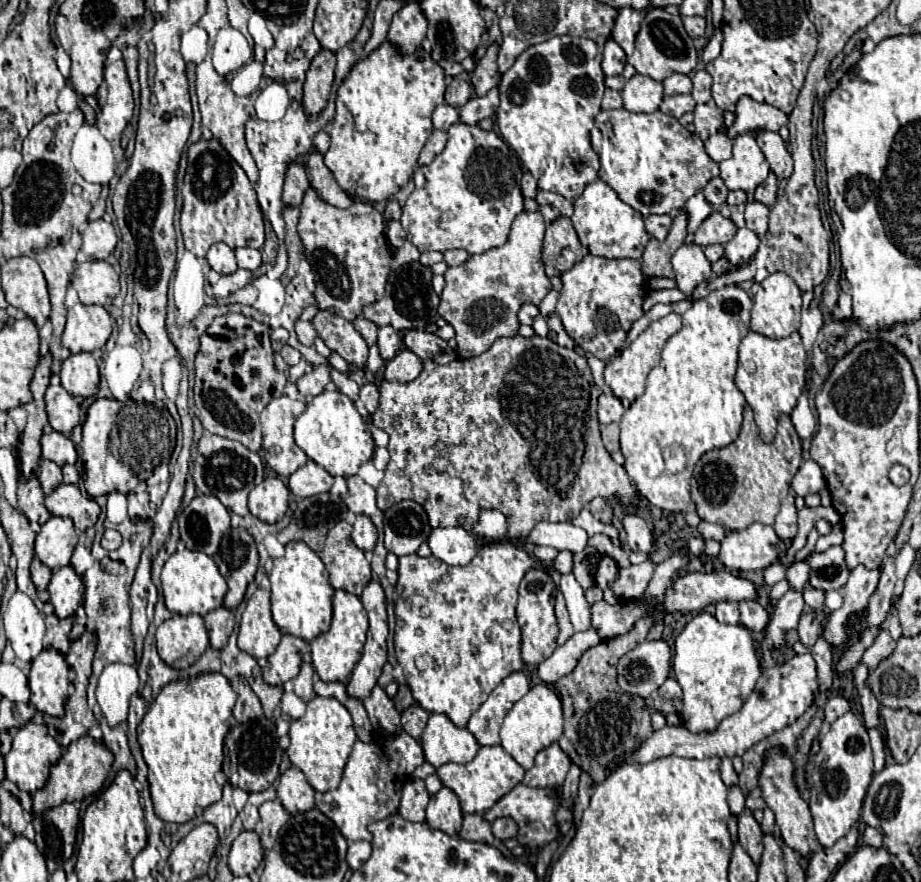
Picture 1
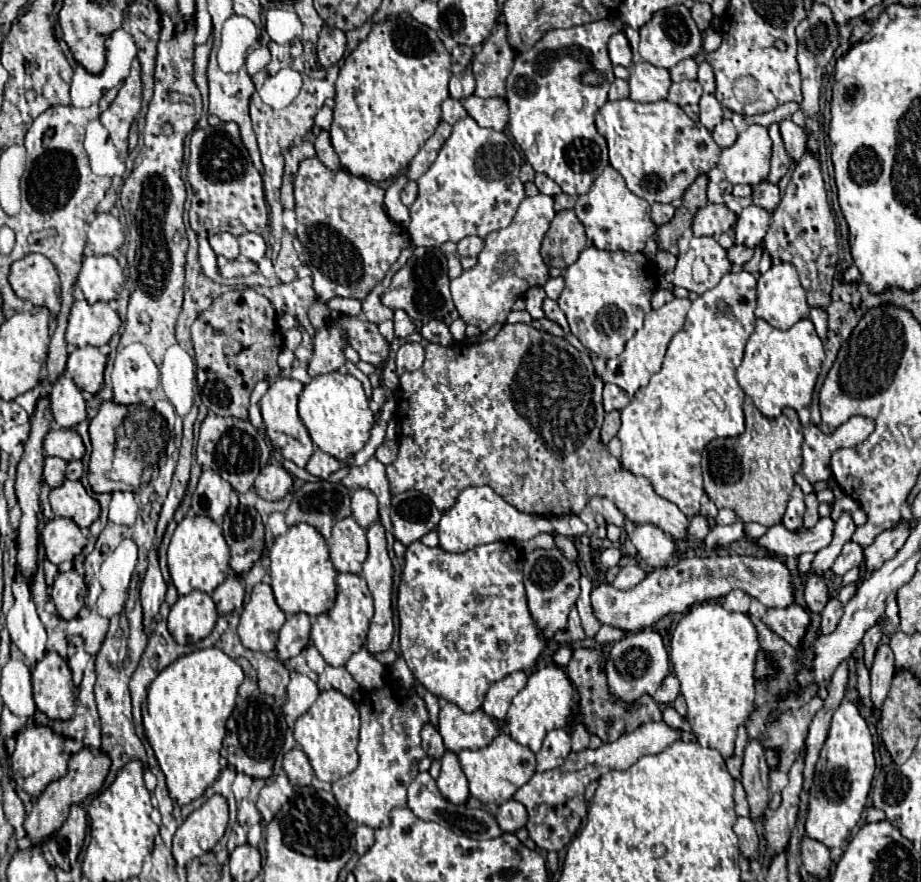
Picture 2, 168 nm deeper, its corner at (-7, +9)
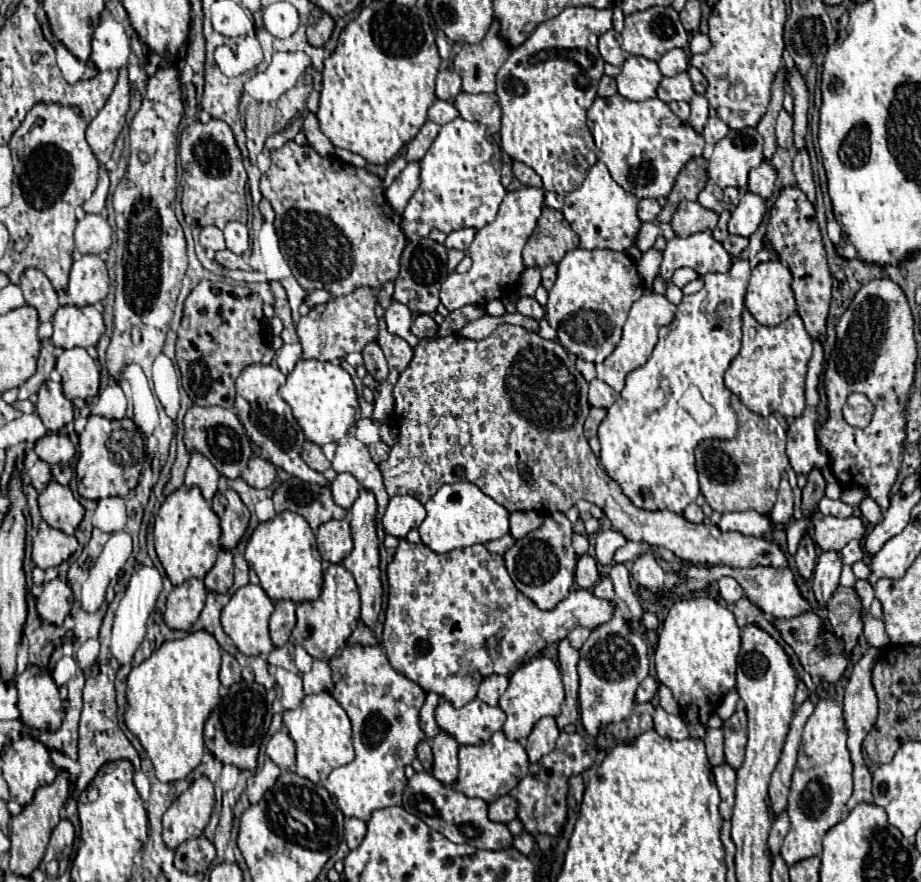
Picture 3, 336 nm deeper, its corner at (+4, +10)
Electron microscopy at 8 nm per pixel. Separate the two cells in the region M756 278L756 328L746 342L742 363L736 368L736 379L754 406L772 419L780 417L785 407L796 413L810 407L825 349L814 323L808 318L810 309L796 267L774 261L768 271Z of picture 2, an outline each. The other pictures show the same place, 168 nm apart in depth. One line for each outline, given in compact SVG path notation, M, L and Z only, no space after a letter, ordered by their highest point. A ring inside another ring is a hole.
M774 261L772 267L757 277L757 306L755 317L764 319L782 331L790 329L800 319L809 316L805 289L800 284L796 267L792 263Z
M808 317L784 331L757 318L756 328L746 342L742 363L736 368L736 379L745 396L752 399L764 416L777 418L783 414L785 407L796 413L810 407L824 358L824 344Z

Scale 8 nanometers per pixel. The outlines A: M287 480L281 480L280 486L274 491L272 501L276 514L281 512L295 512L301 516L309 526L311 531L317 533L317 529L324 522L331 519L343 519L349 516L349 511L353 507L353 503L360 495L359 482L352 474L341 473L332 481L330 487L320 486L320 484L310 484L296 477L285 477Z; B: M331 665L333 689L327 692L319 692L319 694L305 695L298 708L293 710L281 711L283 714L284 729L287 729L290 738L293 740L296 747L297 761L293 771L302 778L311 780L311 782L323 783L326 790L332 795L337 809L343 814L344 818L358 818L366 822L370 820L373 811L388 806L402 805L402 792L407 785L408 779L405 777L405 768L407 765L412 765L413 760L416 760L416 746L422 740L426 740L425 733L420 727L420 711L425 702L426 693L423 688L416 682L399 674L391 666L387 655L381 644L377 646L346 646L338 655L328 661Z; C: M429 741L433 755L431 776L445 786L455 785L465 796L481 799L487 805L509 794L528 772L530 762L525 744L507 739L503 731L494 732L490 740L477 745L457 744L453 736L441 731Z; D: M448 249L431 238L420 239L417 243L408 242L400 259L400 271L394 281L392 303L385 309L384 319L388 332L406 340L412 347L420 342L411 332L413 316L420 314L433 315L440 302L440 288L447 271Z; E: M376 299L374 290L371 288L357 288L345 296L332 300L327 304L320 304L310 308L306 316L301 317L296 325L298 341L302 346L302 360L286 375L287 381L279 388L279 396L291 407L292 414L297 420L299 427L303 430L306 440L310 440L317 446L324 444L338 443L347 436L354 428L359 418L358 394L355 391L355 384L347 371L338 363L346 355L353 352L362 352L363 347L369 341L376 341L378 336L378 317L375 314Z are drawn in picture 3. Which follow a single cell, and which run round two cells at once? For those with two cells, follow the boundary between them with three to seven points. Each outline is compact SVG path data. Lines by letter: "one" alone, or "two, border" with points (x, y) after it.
A: two, border (330, 486), (332, 499), (348, 512)
B: two, border (330, 691), (330, 695), (350, 719), (354, 758), (350, 762), (336, 767), (323, 782)
C: two, border (460, 745), (457, 751), (457, 777), (455, 784)
D: two, border (392, 301), (399, 301), (413, 315)
E: two, border (302, 359), (333, 360), (337, 362)

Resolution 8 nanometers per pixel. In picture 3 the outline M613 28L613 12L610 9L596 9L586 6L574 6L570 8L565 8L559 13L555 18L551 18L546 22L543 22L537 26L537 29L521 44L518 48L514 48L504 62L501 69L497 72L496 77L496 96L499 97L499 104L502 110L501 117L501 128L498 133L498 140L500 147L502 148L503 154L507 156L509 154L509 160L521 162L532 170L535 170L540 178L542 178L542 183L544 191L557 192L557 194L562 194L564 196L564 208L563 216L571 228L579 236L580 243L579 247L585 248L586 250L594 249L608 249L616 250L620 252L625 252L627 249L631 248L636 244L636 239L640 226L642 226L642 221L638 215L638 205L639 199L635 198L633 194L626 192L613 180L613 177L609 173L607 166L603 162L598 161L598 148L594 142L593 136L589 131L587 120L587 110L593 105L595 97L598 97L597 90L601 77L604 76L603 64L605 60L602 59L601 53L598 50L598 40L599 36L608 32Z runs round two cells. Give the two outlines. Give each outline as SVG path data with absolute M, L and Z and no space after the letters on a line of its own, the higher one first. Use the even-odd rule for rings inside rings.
M574 6L570 8L565 8L559 13L555 18L551 18L546 22L543 22L537 26L537 29L521 44L518 48L514 48L504 62L501 69L497 72L496 77L496 96L499 97L499 104L502 110L501 117L501 128L498 133L498 140L500 147L502 148L503 154L507 156L509 154L509 160L521 162L532 170L535 170L540 178L542 178L542 183L544 191L557 192L557 194L562 194L566 197L567 194L579 188L585 178L587 178L587 173L589 169L593 167L598 162L598 148L594 142L593 136L589 131L587 120L587 110L593 105L595 97L598 97L597 90L601 77L604 76L603 64L605 60L602 59L601 53L598 50L598 40L599 36L608 32L613 28L613 12L610 9L596 9L586 6Z
M598 161L587 173L583 184L564 197L563 216L579 236L579 247L586 250L608 249L625 252L636 244L642 221L638 215L639 199L613 180L607 166Z

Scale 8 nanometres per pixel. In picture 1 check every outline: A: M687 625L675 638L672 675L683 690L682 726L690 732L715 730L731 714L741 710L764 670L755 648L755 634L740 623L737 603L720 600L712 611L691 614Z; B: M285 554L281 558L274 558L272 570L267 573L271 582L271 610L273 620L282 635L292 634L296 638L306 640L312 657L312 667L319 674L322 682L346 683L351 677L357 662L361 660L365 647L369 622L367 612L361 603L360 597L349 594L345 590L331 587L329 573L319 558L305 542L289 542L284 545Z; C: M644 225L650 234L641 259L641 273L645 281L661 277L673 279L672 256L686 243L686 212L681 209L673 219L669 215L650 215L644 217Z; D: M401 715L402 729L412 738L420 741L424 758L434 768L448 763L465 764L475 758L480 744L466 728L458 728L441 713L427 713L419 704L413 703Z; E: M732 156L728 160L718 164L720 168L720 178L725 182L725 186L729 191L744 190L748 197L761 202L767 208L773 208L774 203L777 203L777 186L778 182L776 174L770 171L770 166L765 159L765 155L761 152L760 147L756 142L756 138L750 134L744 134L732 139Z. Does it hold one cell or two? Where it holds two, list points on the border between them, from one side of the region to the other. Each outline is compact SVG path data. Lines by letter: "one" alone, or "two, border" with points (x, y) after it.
A: two, border (712, 610), (714, 617), (718, 621), (732, 624), (739, 623)
B: two, border (335, 589), (331, 598), (332, 615), (330, 625), (327, 630), (315, 637), (309, 644)
C: two, border (672, 219), (670, 228), (663, 239), (650, 237)
D: two, border (430, 713), (420, 734), (420, 740)
E: two, border (770, 171), (753, 191), (753, 197)

